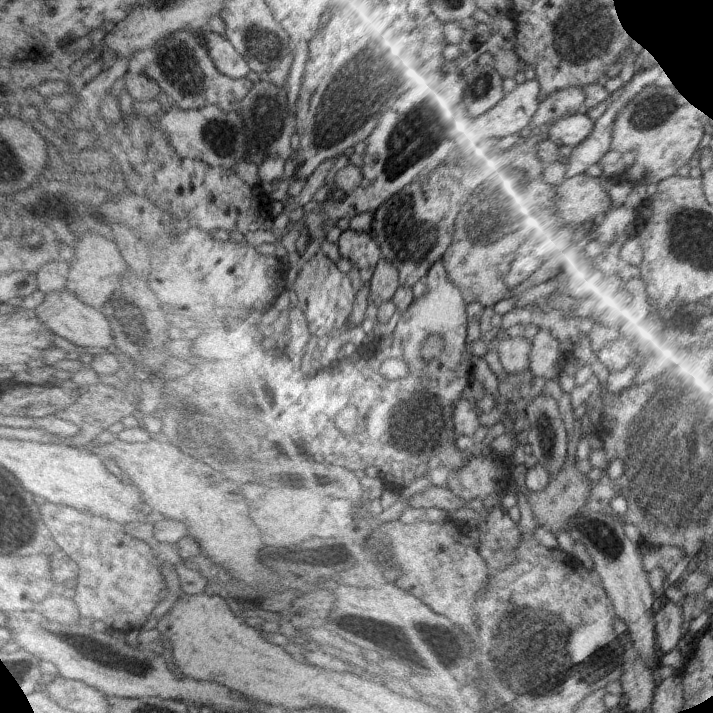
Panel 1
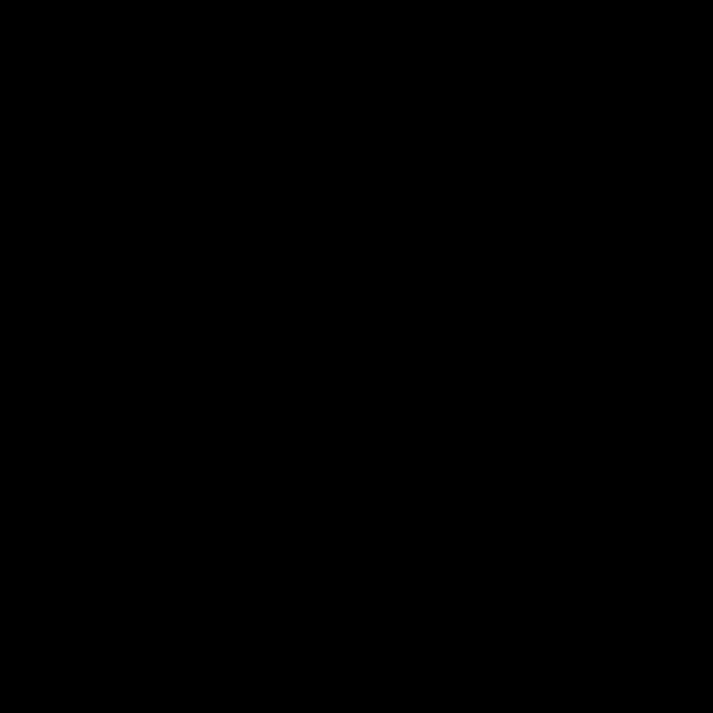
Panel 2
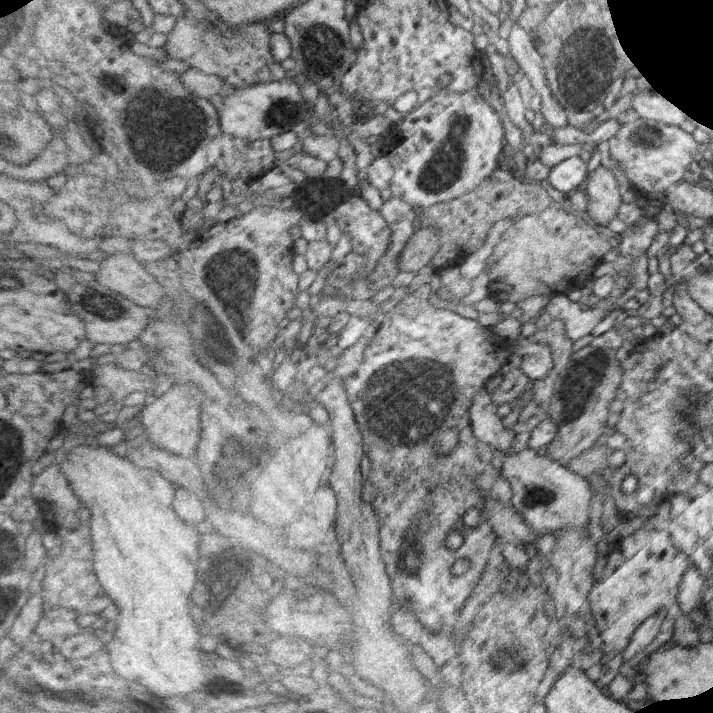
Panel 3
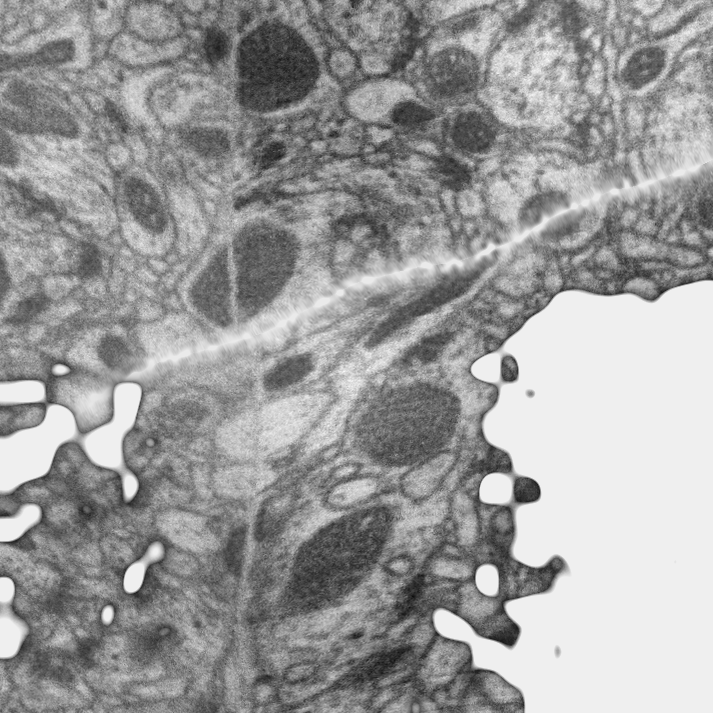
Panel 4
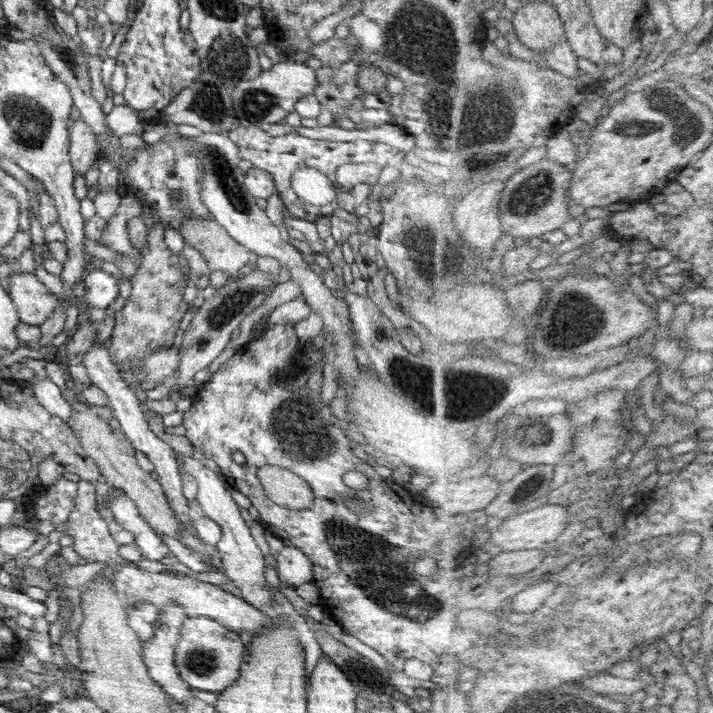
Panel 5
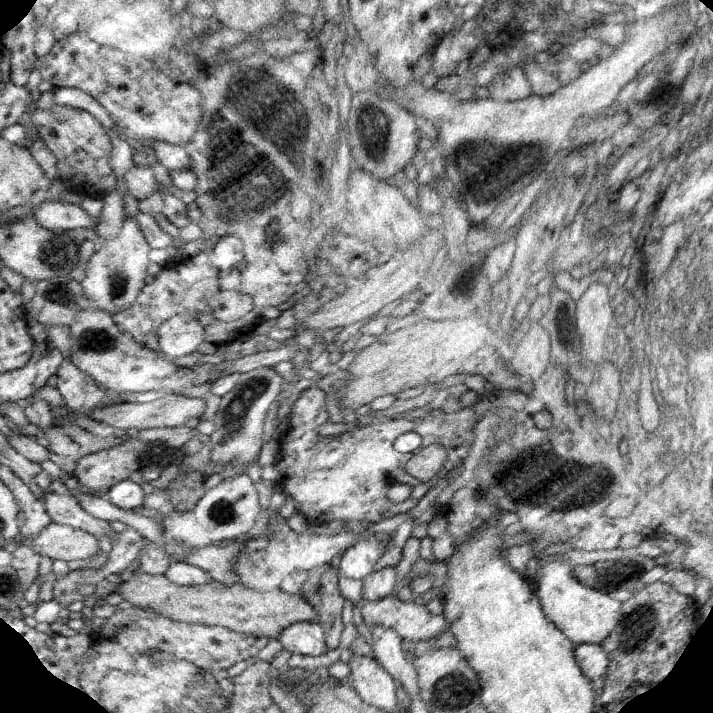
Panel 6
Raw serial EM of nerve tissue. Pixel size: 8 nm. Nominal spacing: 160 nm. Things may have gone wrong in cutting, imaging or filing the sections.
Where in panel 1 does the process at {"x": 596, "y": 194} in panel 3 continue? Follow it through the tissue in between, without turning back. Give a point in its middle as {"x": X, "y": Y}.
{"x": 584, "y": 198}

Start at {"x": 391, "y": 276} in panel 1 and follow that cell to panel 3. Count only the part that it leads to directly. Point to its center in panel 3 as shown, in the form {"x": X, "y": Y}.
{"x": 426, "y": 244}

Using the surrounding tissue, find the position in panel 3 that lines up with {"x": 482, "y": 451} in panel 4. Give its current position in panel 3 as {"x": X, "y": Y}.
{"x": 494, "y": 384}

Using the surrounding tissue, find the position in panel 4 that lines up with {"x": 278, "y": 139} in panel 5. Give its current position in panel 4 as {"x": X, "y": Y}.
{"x": 425, "y": 162}

